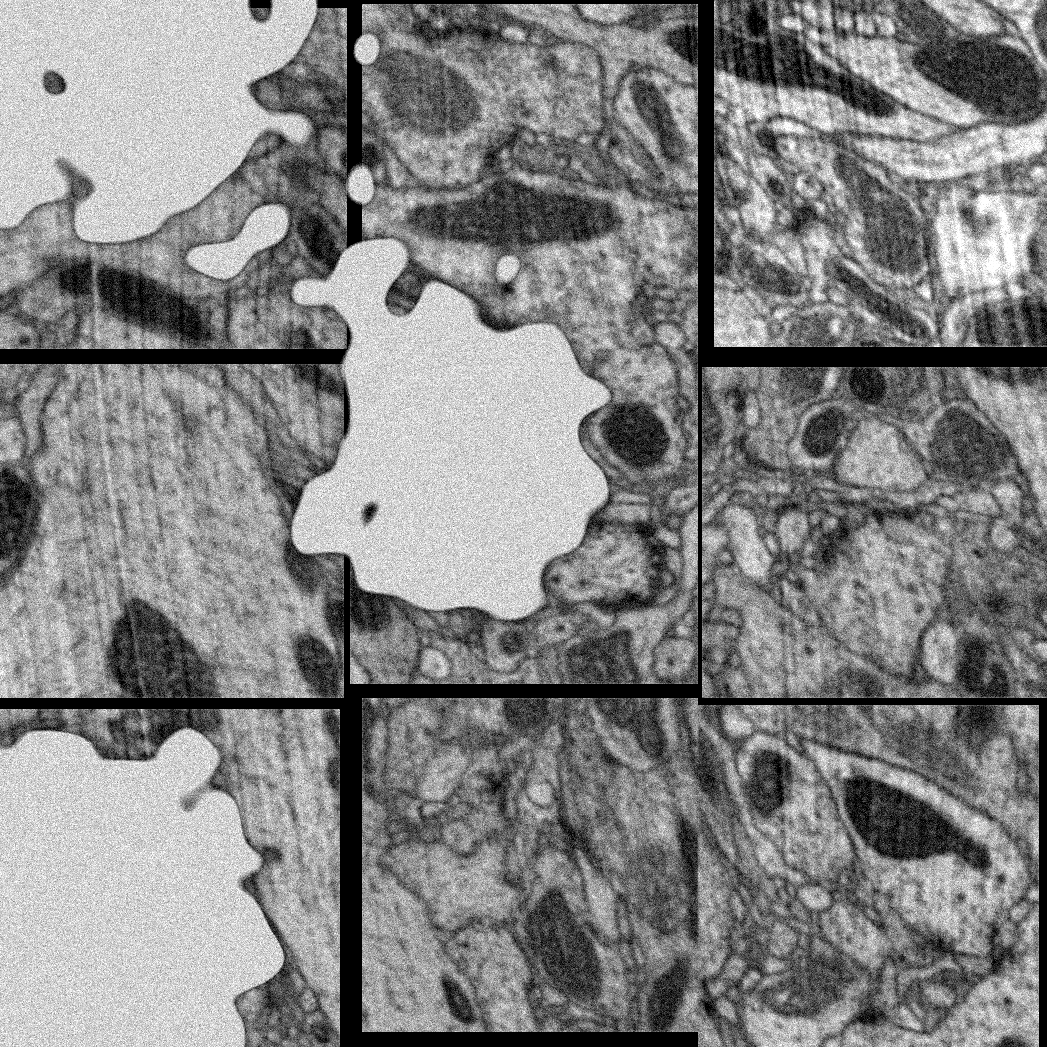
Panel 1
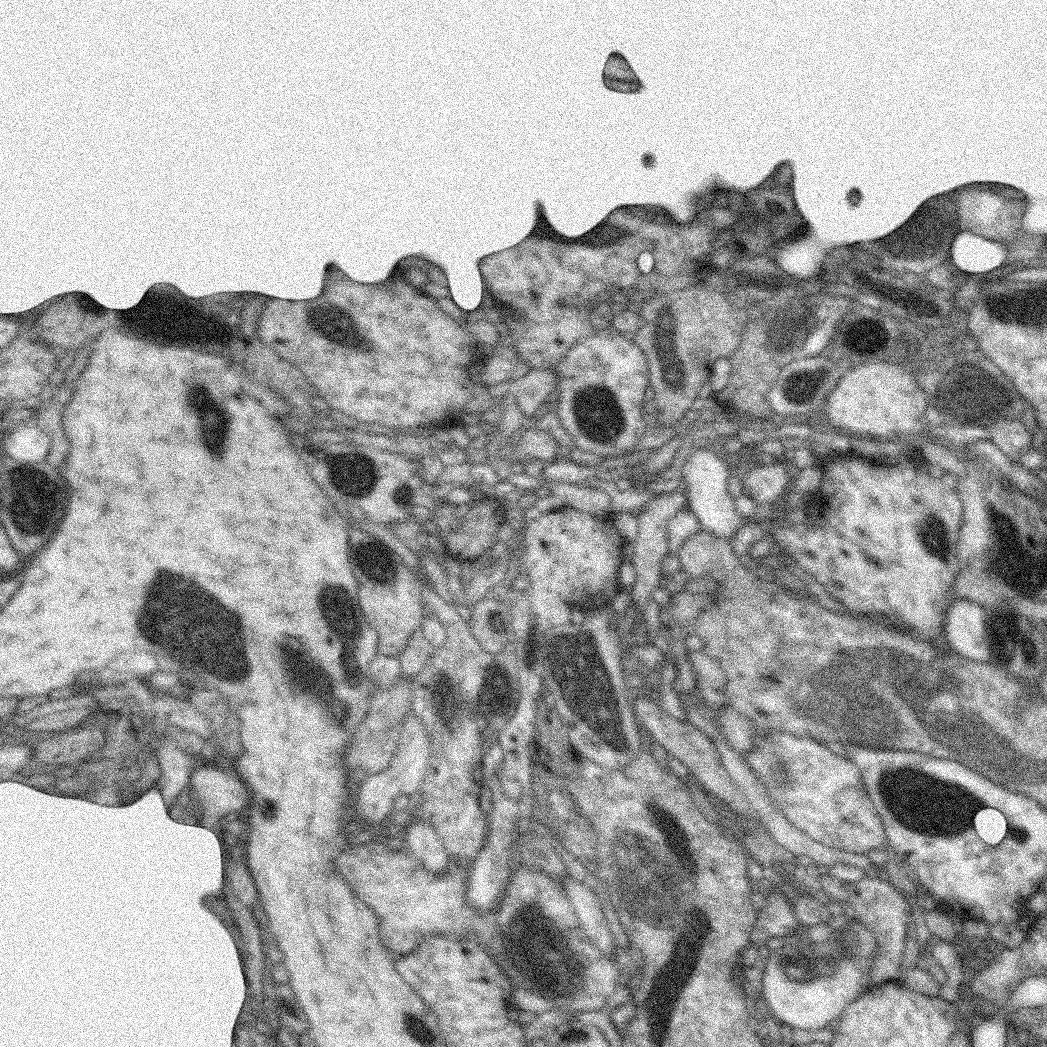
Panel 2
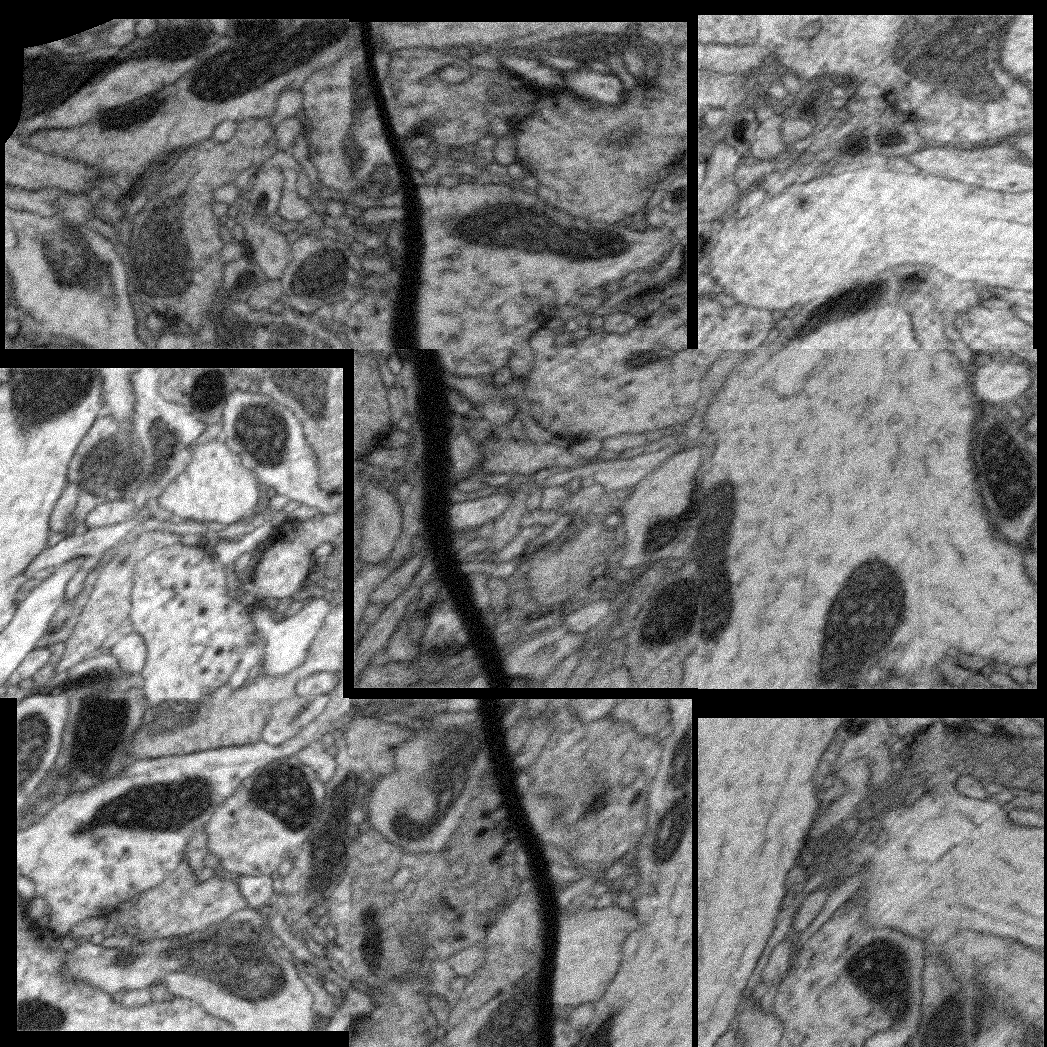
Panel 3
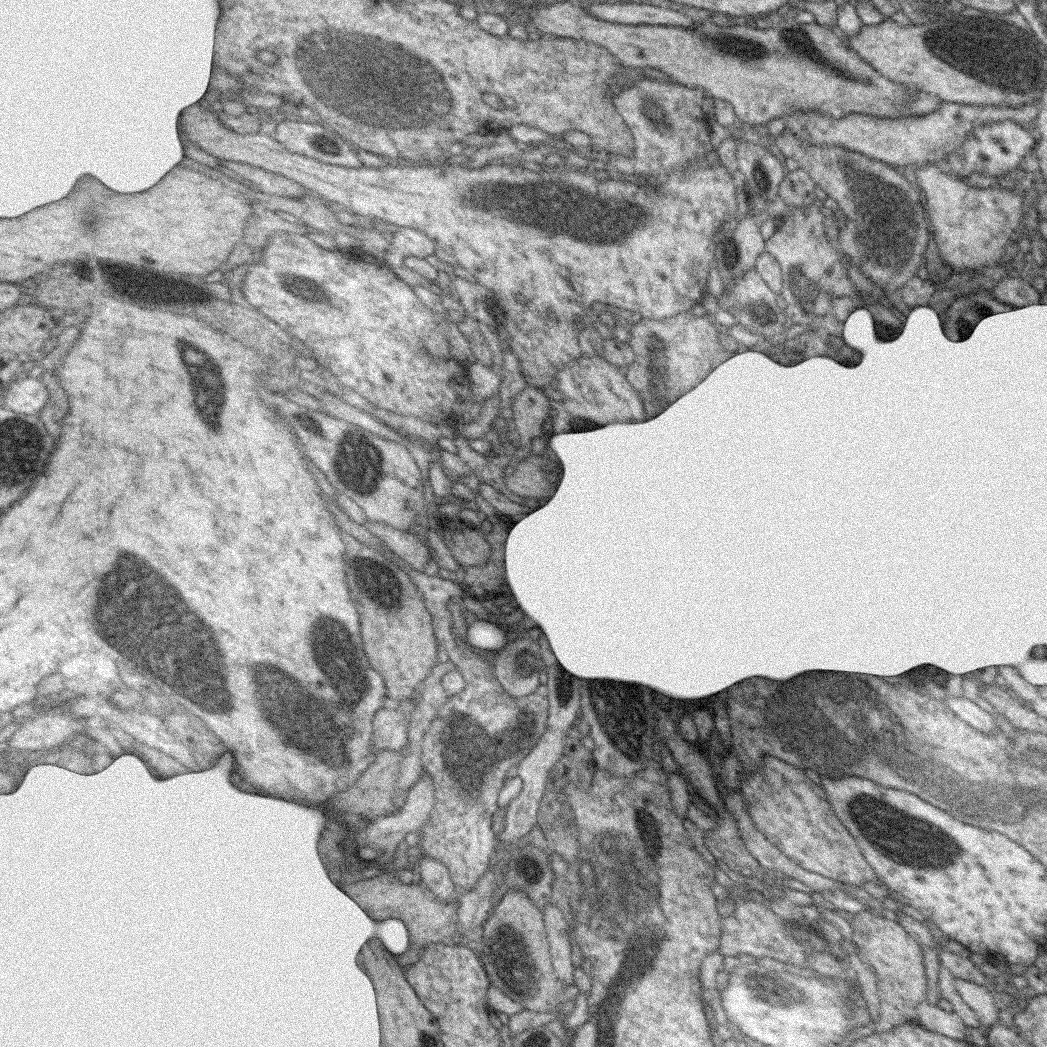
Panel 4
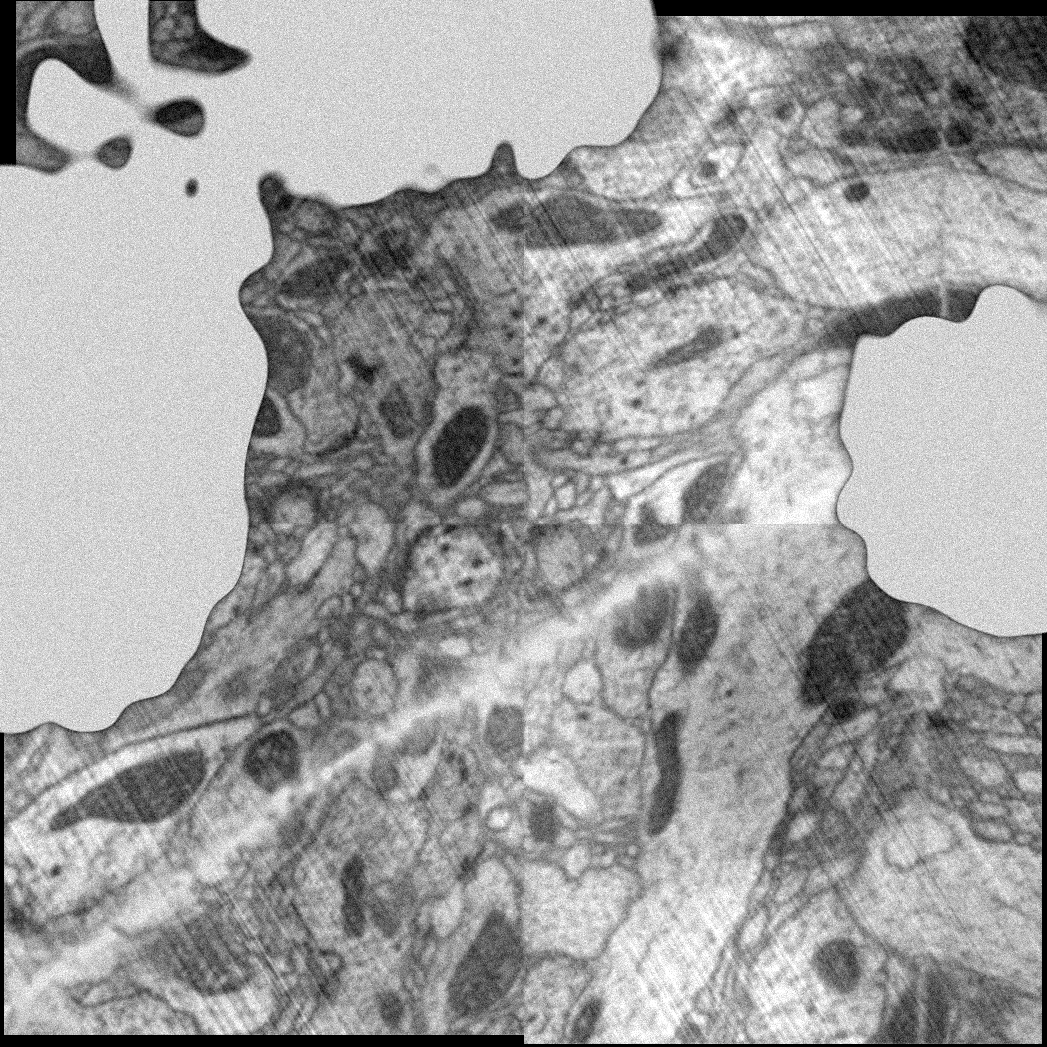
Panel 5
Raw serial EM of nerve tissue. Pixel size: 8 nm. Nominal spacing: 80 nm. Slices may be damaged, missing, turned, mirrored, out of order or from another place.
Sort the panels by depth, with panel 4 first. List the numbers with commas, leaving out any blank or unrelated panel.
4, 2, 1, 5, 3

